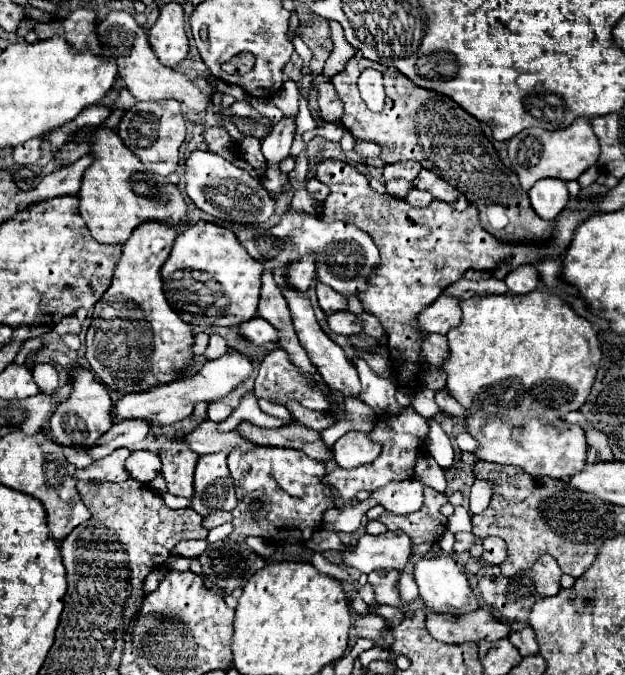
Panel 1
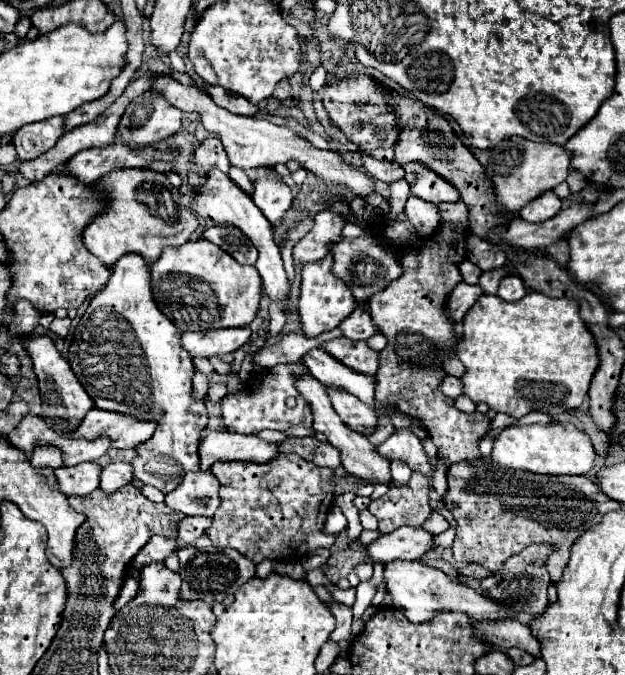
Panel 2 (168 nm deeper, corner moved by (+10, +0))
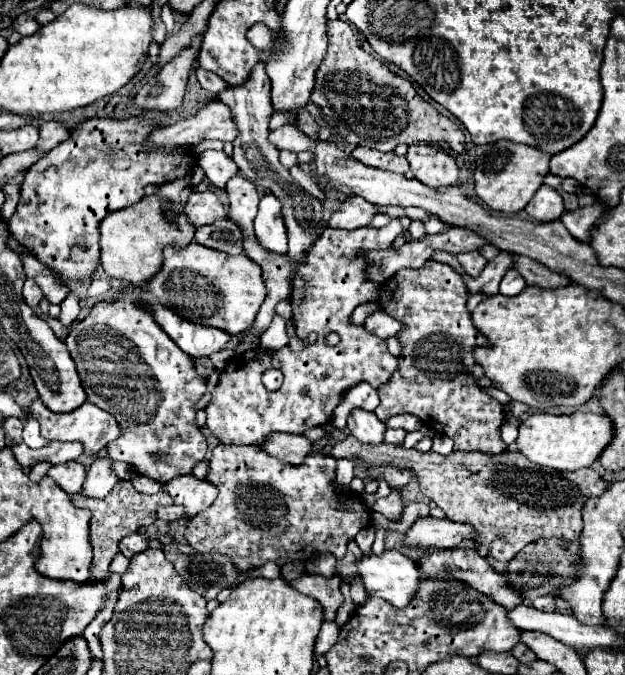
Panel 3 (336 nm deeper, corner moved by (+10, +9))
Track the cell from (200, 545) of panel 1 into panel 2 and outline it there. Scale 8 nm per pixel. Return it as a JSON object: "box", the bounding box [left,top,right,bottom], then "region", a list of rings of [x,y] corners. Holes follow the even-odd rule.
{"box":[132,536,178,570],"region":[[[152,536],[152,540],[142,548],[136,560],[132,560],[132,566],[140,570],[140,566],[148,566],[150,562],[164,562],[174,552],[178,552],[176,540],[164,540],[162,536]]]}

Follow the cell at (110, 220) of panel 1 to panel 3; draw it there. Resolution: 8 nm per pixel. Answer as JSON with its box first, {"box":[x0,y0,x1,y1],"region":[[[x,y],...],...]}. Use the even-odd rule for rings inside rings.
{"box":[100,169,204,287],"region":[[[196,169],[190,179],[178,179],[176,183],[160,185],[156,195],[146,195],[140,203],[110,213],[104,223],[100,223],[100,263],[108,277],[128,281],[134,287],[144,287],[164,263],[164,247],[186,247],[194,241],[194,227],[188,227],[184,219],[184,203],[180,201],[180,191],[192,183],[200,183],[204,177],[202,169]]]}

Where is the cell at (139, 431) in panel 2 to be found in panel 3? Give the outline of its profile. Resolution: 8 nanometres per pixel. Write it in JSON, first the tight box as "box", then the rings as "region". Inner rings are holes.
{"box":[30,399,120,457],"region":[[[36,399],[30,405],[30,415],[34,415],[38,419],[42,437],[46,437],[50,441],[78,441],[78,443],[84,445],[84,453],[90,455],[90,457],[94,457],[110,441],[120,437],[120,427],[118,427],[116,419],[112,419],[112,415],[108,415],[106,411],[102,411],[100,407],[90,405],[90,403],[84,403],[70,413],[54,413],[40,399]]]}

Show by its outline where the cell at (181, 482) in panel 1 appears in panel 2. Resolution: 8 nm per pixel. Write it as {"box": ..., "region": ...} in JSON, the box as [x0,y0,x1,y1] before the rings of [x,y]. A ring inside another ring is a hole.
{"box":[68,254,208,494],"region":[[[126,254],[112,266],[112,276],[106,286],[90,300],[84,316],[80,318],[68,352],[68,362],[86,388],[96,408],[124,412],[142,420],[158,420],[158,428],[144,446],[138,446],[138,456],[132,460],[134,476],[144,484],[160,488],[164,494],[172,492],[184,472],[198,470],[198,442],[202,424],[208,424],[206,406],[202,400],[192,400],[194,364],[190,354],[182,348],[182,332],[160,312],[150,290],[150,266],[140,254]]]}

